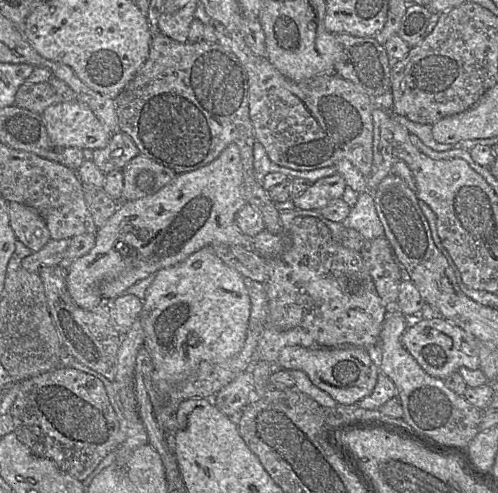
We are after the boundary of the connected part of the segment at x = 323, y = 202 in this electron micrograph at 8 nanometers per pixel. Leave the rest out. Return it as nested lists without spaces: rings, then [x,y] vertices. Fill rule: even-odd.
[[[335,174],[315,181],[304,193],[292,199],[301,210],[320,210],[334,199],[342,197],[347,184],[345,179]]]

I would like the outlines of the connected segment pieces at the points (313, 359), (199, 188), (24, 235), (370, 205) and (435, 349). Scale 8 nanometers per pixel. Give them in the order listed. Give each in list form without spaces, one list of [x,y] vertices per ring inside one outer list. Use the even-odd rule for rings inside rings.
[[[379,343],[377,347],[367,348],[357,346],[338,348],[287,346],[280,351],[276,368],[301,370],[308,375],[315,386],[328,393],[337,404],[353,405],[372,393],[380,373],[379,363]]]
[[[230,143],[221,153],[220,155],[214,159],[209,164],[195,169],[193,171],[185,172],[178,174],[174,177],[172,181],[168,184],[163,186],[160,190],[152,195],[148,195],[136,200],[130,201],[122,201],[119,202],[120,205],[116,212],[108,219],[106,224],[98,229],[96,234],[96,242],[95,246],[90,250],[90,252],[71,263],[67,263],[67,289],[74,300],[74,302],[81,308],[85,310],[91,311],[95,309],[101,301],[102,298],[104,299],[115,299],[121,294],[123,294],[128,288],[136,284],[142,279],[147,278],[151,274],[155,274],[161,269],[172,267],[177,265],[178,263],[187,259],[191,254],[195,253],[196,251],[200,250],[205,246],[210,246],[211,243],[225,243],[230,245],[238,245],[242,246],[247,250],[252,250],[252,243],[253,238],[247,235],[244,235],[235,222],[235,215],[236,213],[246,204],[246,201],[243,197],[243,169],[242,169],[242,162],[240,157],[239,148],[235,143]],[[128,248],[134,249],[135,254],[129,256]]]
[[[9,202],[9,220],[17,241],[33,253],[39,252],[51,240],[44,219],[31,207]]]
[[[368,191],[359,193],[356,204],[351,207],[349,215],[342,223],[345,227],[357,230],[366,241],[384,234],[375,208],[373,194]]]
[[[440,317],[413,319],[402,336],[402,344],[422,369],[435,378],[445,380],[461,367],[479,369],[480,342],[469,332]]]

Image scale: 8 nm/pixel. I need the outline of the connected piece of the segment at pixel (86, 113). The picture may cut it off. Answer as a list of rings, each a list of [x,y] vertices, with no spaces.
[[[77,100],[53,104],[41,116],[51,142],[64,149],[102,149],[112,137],[93,111]]]

